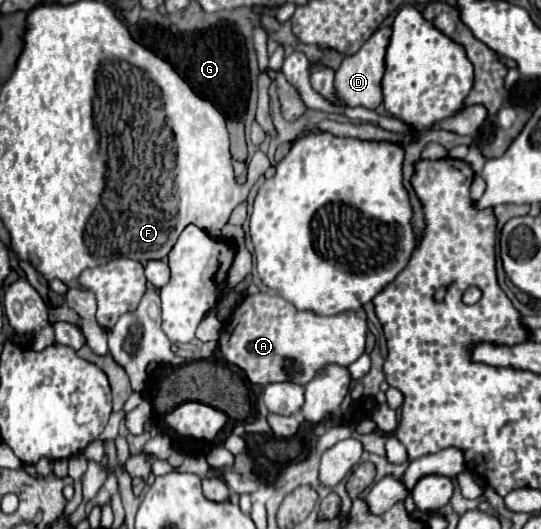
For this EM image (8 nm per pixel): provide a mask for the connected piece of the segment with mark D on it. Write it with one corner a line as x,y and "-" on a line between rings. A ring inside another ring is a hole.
379,28
355,54
345,56
341,66
335,72
335,94
339,100
343,100
347,106
365,106
375,110
383,98
381,98
381,78
383,78
383,54
387,50
391,30
389,28

